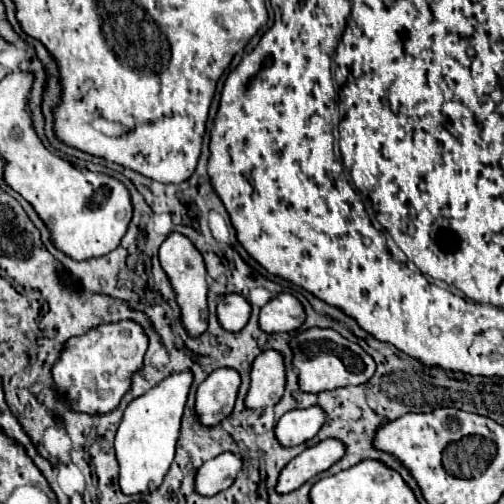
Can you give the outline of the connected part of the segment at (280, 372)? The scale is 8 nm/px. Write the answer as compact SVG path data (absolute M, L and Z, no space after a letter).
M263 351L251 367L251 387L245 397L247 409L273 407L283 397L285 389L285 365L277 351Z

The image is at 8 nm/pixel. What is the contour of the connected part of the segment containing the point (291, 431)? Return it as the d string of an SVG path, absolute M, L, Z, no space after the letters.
M319 407L287 411L275 425L275 437L283 447L295 447L313 439L323 423L325 415Z

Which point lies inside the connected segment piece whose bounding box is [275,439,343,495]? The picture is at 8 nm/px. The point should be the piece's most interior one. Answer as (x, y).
(315, 460)

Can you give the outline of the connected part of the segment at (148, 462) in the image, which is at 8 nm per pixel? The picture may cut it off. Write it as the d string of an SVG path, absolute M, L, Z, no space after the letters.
M189 371L165 377L145 395L133 399L123 415L123 421L115 435L115 451L121 467L119 487L125 495L155 491L161 483L175 455L175 443L179 437L179 425L187 393L193 379Z

